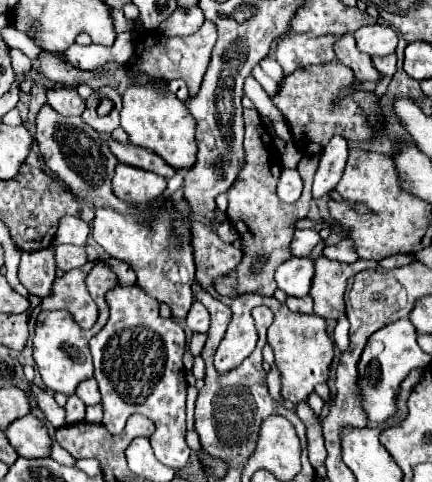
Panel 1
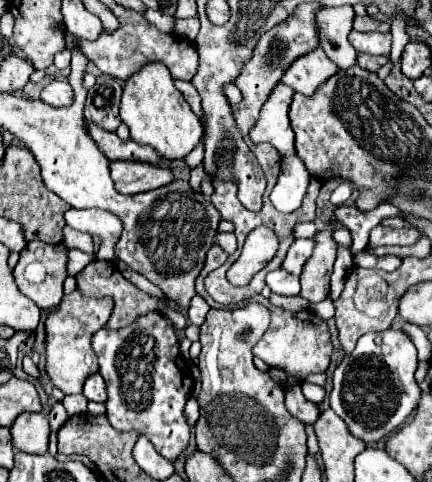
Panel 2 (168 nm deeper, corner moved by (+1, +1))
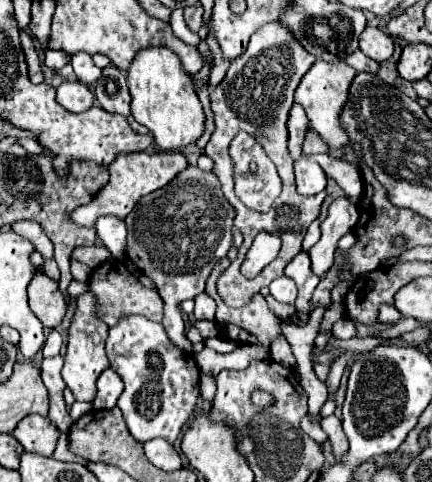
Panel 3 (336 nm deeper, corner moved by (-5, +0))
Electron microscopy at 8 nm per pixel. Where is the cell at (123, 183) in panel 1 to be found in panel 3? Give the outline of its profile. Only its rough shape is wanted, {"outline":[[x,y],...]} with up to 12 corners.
{"outline":[[129,152],[109,166],[107,186],[71,220],[125,218],[141,196],[185,166],[181,152]]}

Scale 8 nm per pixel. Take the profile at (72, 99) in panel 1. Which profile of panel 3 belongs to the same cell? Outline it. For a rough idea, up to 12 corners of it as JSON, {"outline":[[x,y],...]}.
{"outline":[[63,82],[57,102],[69,112],[85,112],[95,94],[81,82]]}

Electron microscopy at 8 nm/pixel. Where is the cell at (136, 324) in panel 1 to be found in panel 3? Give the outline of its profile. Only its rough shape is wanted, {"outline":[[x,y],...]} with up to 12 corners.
{"outline":[[137,314],[107,352],[133,438],[175,442],[199,396],[193,356]]}

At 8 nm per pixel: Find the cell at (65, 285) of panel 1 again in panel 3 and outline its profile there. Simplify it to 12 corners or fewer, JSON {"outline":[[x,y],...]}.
{"outline":[[123,264],[95,268],[95,314],[115,326],[127,314],[161,322],[157,290],[141,286]]}

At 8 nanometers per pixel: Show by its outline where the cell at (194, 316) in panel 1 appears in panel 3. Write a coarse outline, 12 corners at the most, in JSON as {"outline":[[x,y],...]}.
{"outline":[[203,292],[195,298],[197,320],[215,320],[217,304]]}

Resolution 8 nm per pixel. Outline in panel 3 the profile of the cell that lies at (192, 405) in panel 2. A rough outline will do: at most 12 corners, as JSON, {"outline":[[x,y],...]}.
{"outline":[[201,374],[199,388],[205,402],[215,396],[215,376]]}

